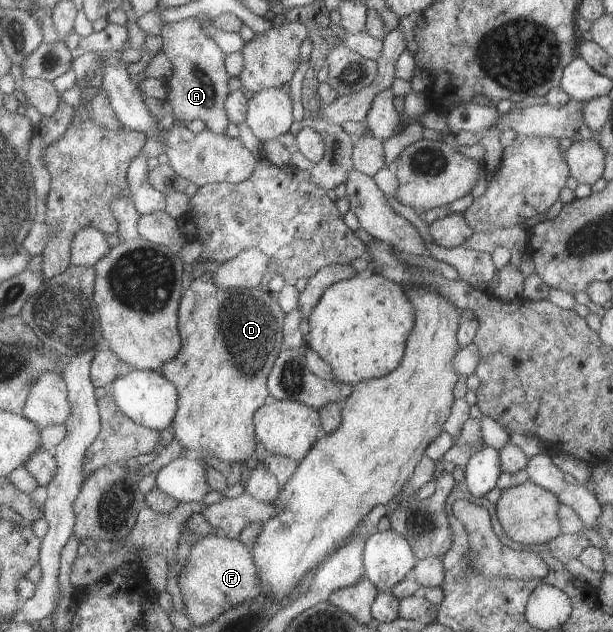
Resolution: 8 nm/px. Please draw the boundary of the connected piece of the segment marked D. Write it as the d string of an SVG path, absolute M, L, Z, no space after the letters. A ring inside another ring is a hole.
M203 272L192 279L187 290L182 291L178 303L180 348L175 357L159 367L159 372L175 386L178 395L169 431L190 454L207 450L209 455L229 465L238 461L246 467L258 459L253 452L257 441L252 417L267 397L266 377L282 349L284 313L277 305L274 294L266 288L218 288L212 280L213 274Z

